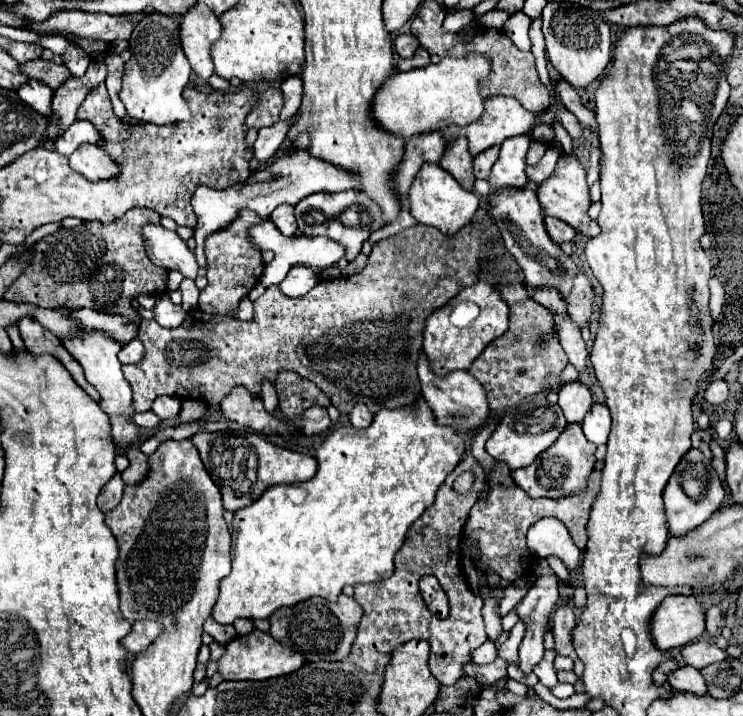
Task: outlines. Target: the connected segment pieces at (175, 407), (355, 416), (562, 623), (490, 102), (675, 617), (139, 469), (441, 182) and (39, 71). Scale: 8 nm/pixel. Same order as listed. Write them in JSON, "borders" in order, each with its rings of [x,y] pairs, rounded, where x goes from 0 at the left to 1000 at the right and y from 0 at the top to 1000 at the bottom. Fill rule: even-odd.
{"borders":[[[[214,553],[209,556],[209,561],[203,564],[203,573],[209,578],[214,578],[214,584],[233,584],[241,578],[244,573],[244,561],[236,553]]],[[[489,561],[478,564],[478,570],[470,578],[470,587],[478,598],[494,598],[502,589],[502,578],[494,573],[494,567],[489,567]]],[[[752,846],[744,858],[744,885],[747,885],[747,911],[766,916],[774,925],[771,939],[782,947],[785,941],[785,925],[777,919],[774,908],[771,908],[771,897],[769,897],[769,880],[774,877],[777,866],[774,858],[766,846]]],[[[661,134],[653,137],[650,145],[650,165],[645,165],[642,170],[634,170],[631,176],[602,176],[594,182],[599,196],[612,196],[618,190],[626,190],[631,196],[631,212],[637,218],[642,218],[645,212],[661,207],[664,201],[674,201],[677,196],[688,193],[688,190],[701,190],[709,187],[712,179],[723,170],[723,159],[720,156],[709,156],[693,137],[688,134]]],[[[898,832],[876,863],[876,888],[887,908],[914,905],[949,883],[949,858],[935,832]]],[[[171,623],[171,626],[163,626],[160,634],[171,637],[174,640],[174,654],[168,659],[163,659],[163,668],[168,676],[184,676],[187,670],[195,668],[198,662],[198,637],[187,628],[187,623]]],[[[572,229],[553,257],[550,285],[553,285],[553,302],[559,302],[564,313],[585,316],[596,327],[607,330],[637,307],[645,288],[645,277],[637,268],[623,265],[618,254],[612,254],[612,249],[607,249],[607,243],[602,243],[591,229]]],[[[58,81],[28,89],[26,101],[31,101],[36,109],[47,109],[47,112],[61,115],[71,126],[77,126],[96,106],[87,92],[79,92],[71,84],[58,84]]]]}

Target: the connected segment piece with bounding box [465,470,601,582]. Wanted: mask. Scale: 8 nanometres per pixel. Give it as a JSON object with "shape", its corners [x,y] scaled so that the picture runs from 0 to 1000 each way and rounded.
{"shape":[[[798,656],[795,668],[793,668],[793,679],[785,690],[752,696],[752,698],[715,696],[699,679],[664,679],[664,684],[658,687],[658,696],[645,698],[634,709],[634,718],[626,732],[626,746],[631,751],[637,751],[639,757],[645,757],[645,765],[647,765],[647,782],[639,785],[639,791],[642,793],[661,793],[674,807],[680,807],[685,813],[704,807],[709,802],[709,796],[715,793],[715,782],[717,782],[709,768],[709,760],[707,760],[707,746],[723,726],[728,726],[734,721],[744,721],[744,723],[755,726],[763,735],[771,757],[782,768],[787,768],[790,726],[793,726],[795,704],[801,701],[803,690],[806,690],[806,679],[809,679],[809,656]]]}

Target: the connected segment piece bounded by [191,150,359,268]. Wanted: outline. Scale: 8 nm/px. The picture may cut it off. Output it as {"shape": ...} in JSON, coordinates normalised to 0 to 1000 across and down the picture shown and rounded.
{"shape":[[[397,209],[394,215],[384,212],[381,218],[367,223],[359,235],[341,240],[330,254],[322,254],[319,260],[311,260],[303,265],[287,265],[279,260],[268,260],[257,279],[260,293],[265,299],[262,363],[271,374],[276,374],[276,369],[279,369],[276,352],[273,352],[276,330],[306,316],[311,307],[319,304],[322,293],[327,293],[327,291],[338,291],[351,304],[359,304],[376,285],[400,285],[410,274],[424,271],[424,268],[462,268],[462,265],[472,265],[472,263],[480,265],[483,254],[478,254],[478,249],[472,249],[472,243],[467,243],[467,237],[456,237],[454,232],[440,232],[440,226],[419,221],[419,215],[413,215],[410,209]]]}

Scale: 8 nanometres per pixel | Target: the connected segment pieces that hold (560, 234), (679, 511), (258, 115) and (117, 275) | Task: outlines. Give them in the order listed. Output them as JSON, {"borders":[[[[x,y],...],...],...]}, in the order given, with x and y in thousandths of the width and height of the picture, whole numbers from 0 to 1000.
{"borders":[[[[736,302],[736,304],[734,304],[734,316],[736,316],[736,327],[742,327],[742,335],[744,335],[747,341],[766,338],[766,335],[771,335],[771,330],[774,330],[774,321],[771,321],[769,316],[763,316],[763,313],[760,313],[758,307],[752,307],[752,304]]],[[[930,626],[917,640],[917,645],[911,648],[906,665],[900,668],[900,673],[892,684],[900,743],[906,749],[919,749],[927,740],[938,737],[941,732],[946,732],[960,715],[965,715],[970,709],[973,693],[976,693],[976,684],[973,684],[973,676],[970,676],[965,659],[957,651],[957,642],[949,640],[938,626]]],[[[359,123],[357,128],[351,128],[346,148],[335,156],[332,162],[332,176],[335,179],[354,179],[354,176],[365,176],[376,168],[376,156],[381,151],[381,134],[376,123]]],[[[176,291],[166,304],[157,310],[114,310],[104,318],[82,318],[74,327],[61,330],[47,341],[47,363],[44,369],[15,397],[15,402],[7,408],[7,419],[23,422],[23,425],[44,425],[52,430],[122,430],[131,436],[144,439],[160,439],[176,447],[187,447],[187,439],[179,433],[176,422],[190,411],[206,411],[214,413],[225,405],[225,380],[206,372],[198,363],[190,318],[195,313],[214,313],[214,299],[201,291]]]]}

